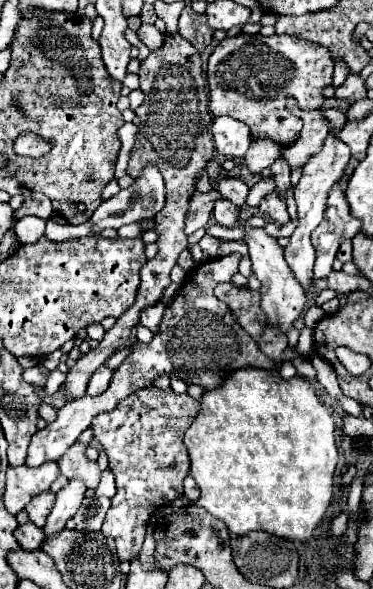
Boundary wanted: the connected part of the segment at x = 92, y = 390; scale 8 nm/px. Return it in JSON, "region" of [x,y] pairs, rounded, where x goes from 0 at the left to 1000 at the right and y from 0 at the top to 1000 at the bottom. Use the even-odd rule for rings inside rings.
{"region":[[[271,620],[271,623],[249,633],[249,640],[244,640],[244,647],[239,647],[233,671],[265,671],[265,667],[276,667],[276,664],[292,657],[298,640],[303,640],[303,626],[292,626],[287,620]]]}

